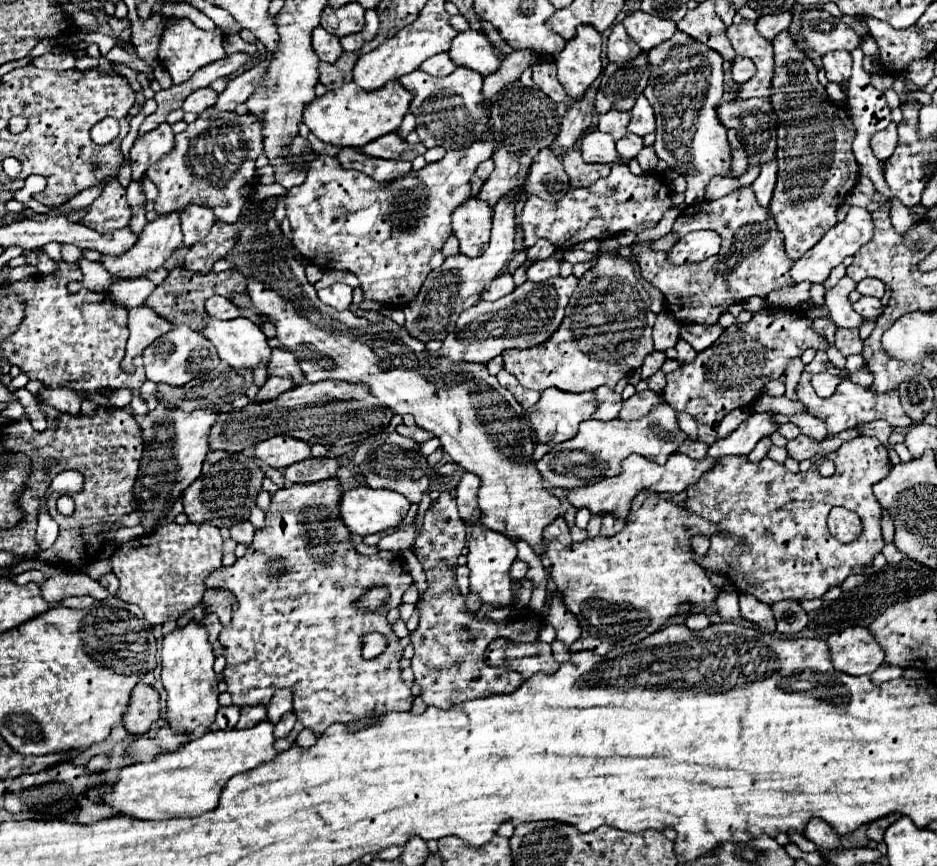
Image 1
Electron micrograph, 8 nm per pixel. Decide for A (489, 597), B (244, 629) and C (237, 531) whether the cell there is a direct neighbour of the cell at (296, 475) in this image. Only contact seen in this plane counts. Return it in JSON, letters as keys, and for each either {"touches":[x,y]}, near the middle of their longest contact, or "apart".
{"A":"apart","B":{"touches":[310,483]},"C":"apart"}

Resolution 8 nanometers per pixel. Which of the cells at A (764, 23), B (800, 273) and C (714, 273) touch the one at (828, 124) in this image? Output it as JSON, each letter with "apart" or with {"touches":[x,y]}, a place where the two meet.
{"A":{"touches":[779,33]},"B":{"touches":[816,242]},"C":{"touches":[780,233]}}

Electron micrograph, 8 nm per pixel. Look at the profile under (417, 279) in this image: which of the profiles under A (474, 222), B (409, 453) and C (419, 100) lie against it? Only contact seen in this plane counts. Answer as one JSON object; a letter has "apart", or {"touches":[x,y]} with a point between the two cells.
{"A":{"touches":[454,210]},"B":"apart","C":{"touches":[469,145]}}

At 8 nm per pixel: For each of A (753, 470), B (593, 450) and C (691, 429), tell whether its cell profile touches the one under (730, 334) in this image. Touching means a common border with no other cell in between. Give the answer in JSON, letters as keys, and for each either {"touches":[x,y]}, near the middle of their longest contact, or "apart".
{"A":"apart","B":{"touches":[670,404]},"C":{"touches":[694,421]}}

